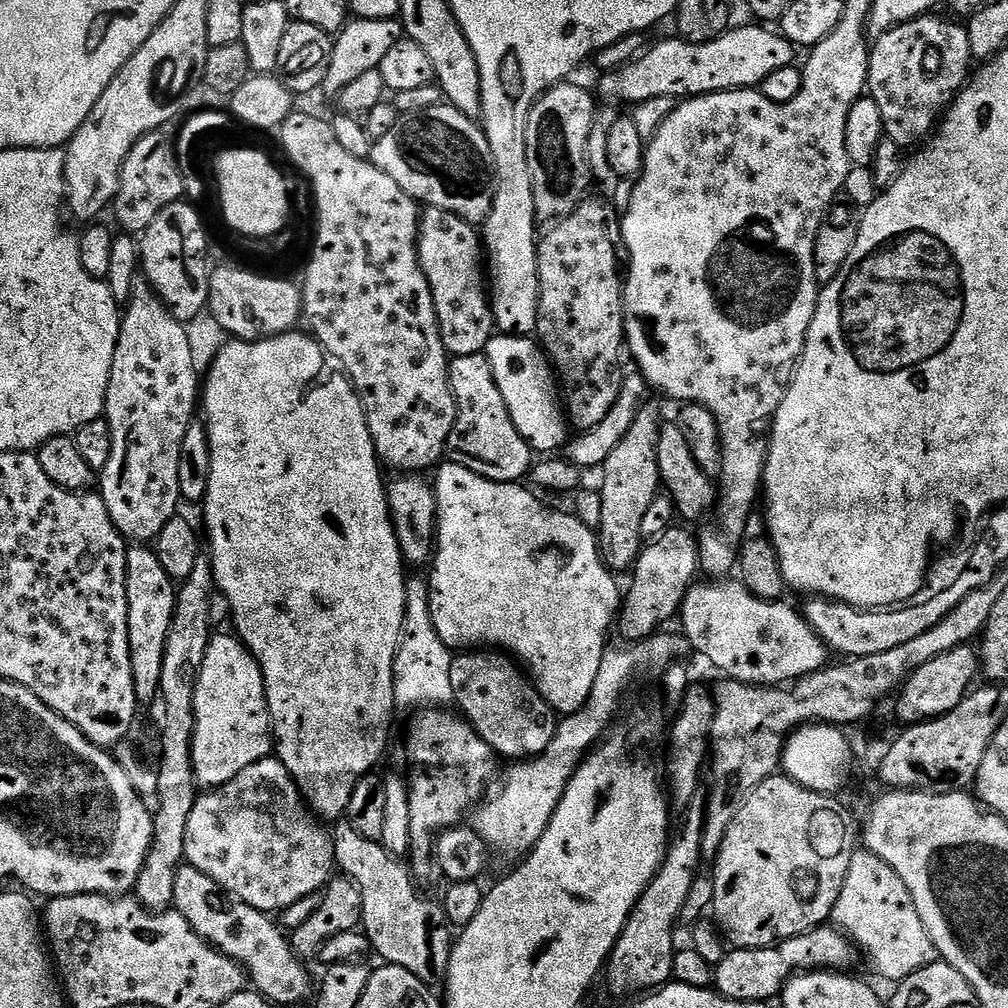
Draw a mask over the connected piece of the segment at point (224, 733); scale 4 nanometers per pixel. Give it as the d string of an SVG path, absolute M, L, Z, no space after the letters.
M213 635L196 683L194 722L192 761L201 789L226 786L226 782L238 778L246 766L254 766L254 762L273 755L272 719L264 675L246 645L235 635Z

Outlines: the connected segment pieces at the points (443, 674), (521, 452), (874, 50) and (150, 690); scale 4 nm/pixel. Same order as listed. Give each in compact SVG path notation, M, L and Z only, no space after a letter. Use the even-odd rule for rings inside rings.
M409 577L407 586L407 610L404 615L404 633L394 662L394 696L397 707L410 706L445 707L454 702L450 683L450 666L453 651L446 646L434 629L430 614L428 580Z
M484 354L455 357L449 363L448 377L456 399L456 421L448 439L447 459L499 484L523 481L534 463L534 451L514 426L487 357Z
M940 14L896 24L886 30L886 34L875 37L868 54L867 95L872 96L874 102L878 102L878 110L882 110L885 137L903 150L931 137L973 71L974 57L967 27L936 15Z
M132 546L126 554L126 626L130 630L130 666L134 666L134 694L137 701L155 701L160 695L162 658L166 654L166 634L174 618L177 581L162 570L158 554L148 546Z

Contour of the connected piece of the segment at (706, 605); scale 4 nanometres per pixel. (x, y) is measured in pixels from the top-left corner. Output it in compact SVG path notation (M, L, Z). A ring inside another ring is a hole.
M736 578L700 583L693 583L686 594L678 624L691 651L701 652L727 679L743 684L788 686L829 663L827 645L797 609L795 612L785 602L758 599Z

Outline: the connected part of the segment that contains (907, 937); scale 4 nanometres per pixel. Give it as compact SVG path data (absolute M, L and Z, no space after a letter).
M858 850L850 858L850 870L846 870L846 882L842 882L842 894L838 894L838 902L830 917L831 923L839 928L861 953L868 955L872 968L884 980L899 982L922 970L927 964L935 964L938 953L926 926L922 926L922 918L918 918L918 910L914 906L914 898L910 898L910 890L906 890L906 882L878 858L878 854L867 850Z

